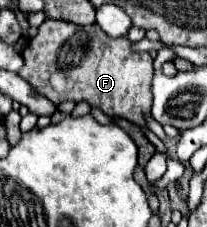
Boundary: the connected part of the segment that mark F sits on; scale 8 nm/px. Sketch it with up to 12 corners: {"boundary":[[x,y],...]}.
{"boundary":[[46,18],[18,74],[52,104],[144,126],[154,60]]}

